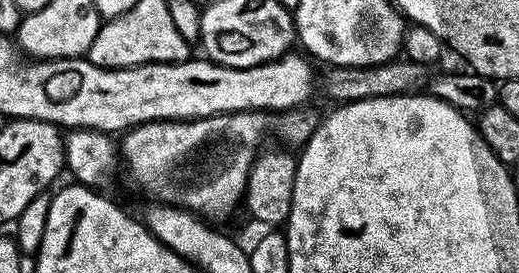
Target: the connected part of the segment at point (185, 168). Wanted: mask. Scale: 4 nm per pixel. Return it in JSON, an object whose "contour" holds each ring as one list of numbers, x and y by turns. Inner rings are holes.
{"contour":[[266,112,222,113,212,117,202,117,196,121,150,121,137,125,122,134,121,157,127,160,131,177,156,202,176,205,190,210,203,219,227,217,235,208,240,208,247,192,247,176,251,174,251,164,260,152,259,144,267,133,271,121]]}

